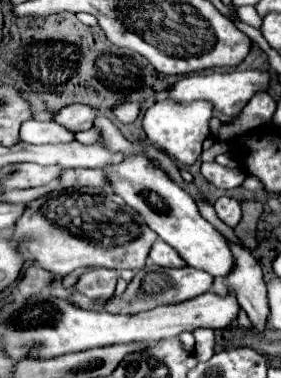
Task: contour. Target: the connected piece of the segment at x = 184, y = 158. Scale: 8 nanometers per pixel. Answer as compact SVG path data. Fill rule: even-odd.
M172 100L156 102L144 112L142 128L150 142L166 150L172 158L176 158L184 166L192 166L202 154L202 142L208 136L208 120L212 116L212 106L208 102L190 102L190 104L174 104Z

